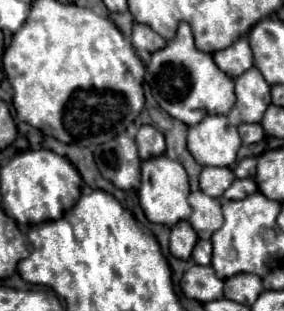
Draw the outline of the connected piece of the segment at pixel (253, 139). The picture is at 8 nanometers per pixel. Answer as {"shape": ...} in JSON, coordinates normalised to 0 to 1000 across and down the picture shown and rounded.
{"shape":[[[845,395],[838,428],[845,428],[859,466],[887,466],[887,460],[908,460],[930,447],[930,415],[908,395]]]}

